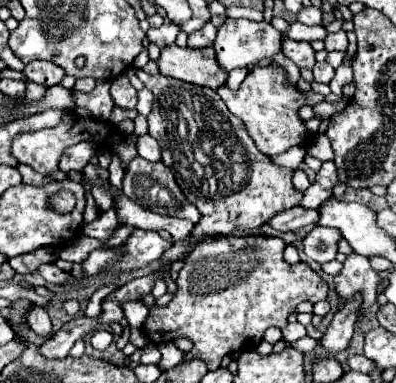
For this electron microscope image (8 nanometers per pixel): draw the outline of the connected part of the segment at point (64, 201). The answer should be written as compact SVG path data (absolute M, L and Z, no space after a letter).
M60 191L60 193L52 195L52 205L58 211L72 211L74 209L74 203L76 203L76 199L68 191Z

